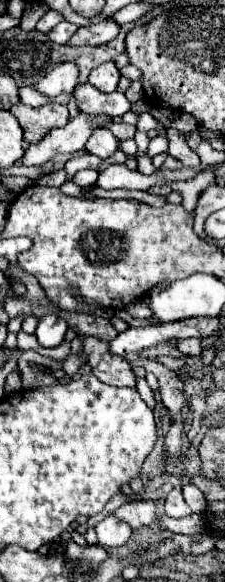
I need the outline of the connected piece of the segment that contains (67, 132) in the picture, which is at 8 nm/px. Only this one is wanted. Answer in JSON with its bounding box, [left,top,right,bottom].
[19,113,111,167]

